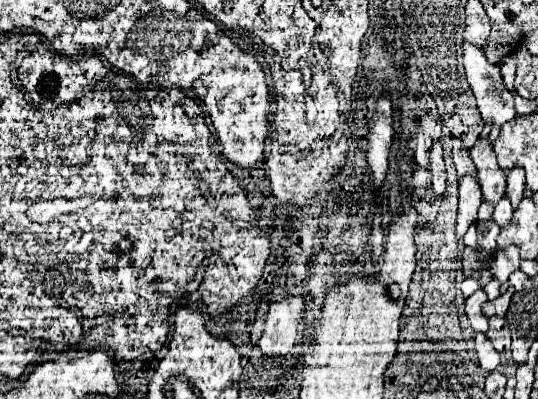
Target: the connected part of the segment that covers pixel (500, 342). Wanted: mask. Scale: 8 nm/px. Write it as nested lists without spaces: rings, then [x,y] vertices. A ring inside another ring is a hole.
[[[491,316],[489,330],[485,334],[487,334],[487,338],[491,338],[497,352],[507,352],[511,348],[511,332],[509,332],[509,324],[505,318]]]

